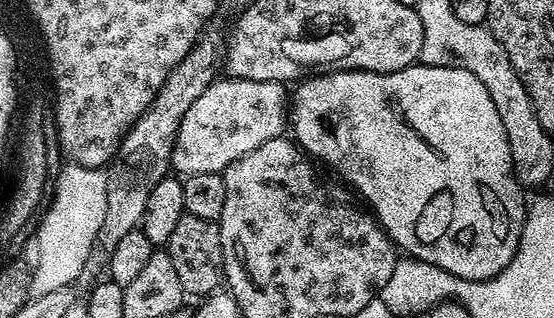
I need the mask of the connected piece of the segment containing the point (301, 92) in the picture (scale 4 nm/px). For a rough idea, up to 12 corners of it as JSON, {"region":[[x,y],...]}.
{"region":[[461,67],[297,82],[290,131],[405,256],[506,269],[526,198]]}

